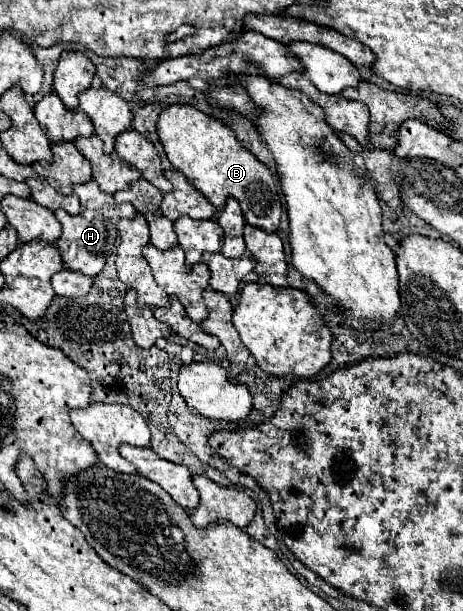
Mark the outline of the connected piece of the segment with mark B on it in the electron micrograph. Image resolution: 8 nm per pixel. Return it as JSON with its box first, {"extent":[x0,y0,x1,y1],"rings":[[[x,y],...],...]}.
{"extent":[157,104,281,232],"rings":[[[173,104],[161,112],[157,134],[173,168],[181,172],[217,210],[223,208],[227,196],[233,196],[239,200],[247,224],[265,232],[277,230],[281,218],[279,186],[273,180],[271,170],[237,142],[231,128],[193,106]]]}

